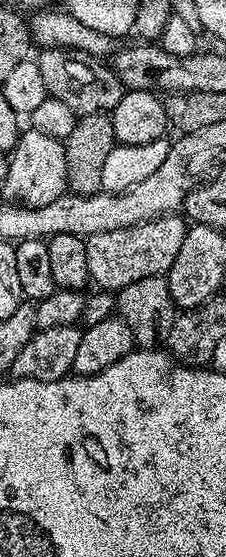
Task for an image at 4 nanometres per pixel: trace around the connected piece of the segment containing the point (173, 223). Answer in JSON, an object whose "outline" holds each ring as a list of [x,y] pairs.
{"outline":[[[180,213],[164,214],[162,218],[152,218],[149,222],[135,224],[131,228],[115,228],[109,232],[95,232],[85,239],[87,248],[87,268],[94,287],[114,292],[135,284],[135,280],[144,280],[146,276],[168,275],[171,264],[175,264],[175,255],[183,245],[183,236],[187,222]]]}

